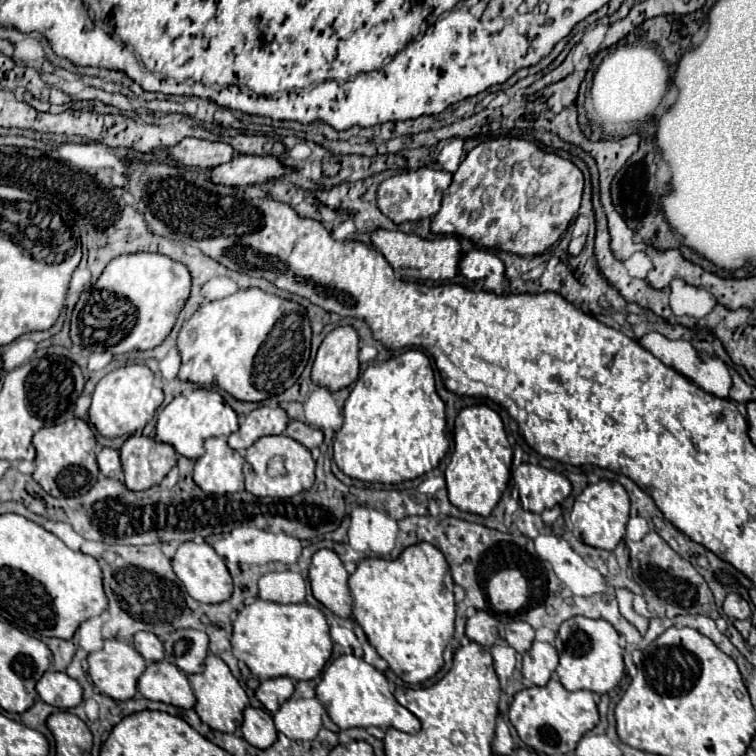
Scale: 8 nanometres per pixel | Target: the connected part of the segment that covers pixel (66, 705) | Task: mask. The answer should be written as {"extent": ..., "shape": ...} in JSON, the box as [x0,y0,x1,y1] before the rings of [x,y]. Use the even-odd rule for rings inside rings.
{"extent":[37,670,83,710],"shape":[[[47,670],[41,680],[37,682],[37,692],[39,696],[61,710],[75,708],[83,700],[83,688],[77,680],[67,676],[65,672],[55,672]]]}

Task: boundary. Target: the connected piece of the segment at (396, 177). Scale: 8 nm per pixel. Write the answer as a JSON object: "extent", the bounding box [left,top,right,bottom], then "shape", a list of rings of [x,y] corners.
{"extent":[377,167,451,224],"shape":[[[421,167],[419,170],[403,170],[383,180],[377,188],[377,208],[391,218],[395,224],[403,222],[417,222],[421,218],[433,218],[441,208],[443,192],[451,184],[451,174],[445,170],[431,170],[430,167]]]}

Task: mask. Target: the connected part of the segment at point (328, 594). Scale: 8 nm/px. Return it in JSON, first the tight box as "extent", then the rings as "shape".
{"extent":[309,550,353,618],"shape":[[[319,550],[313,554],[313,562],[309,566],[311,592],[325,608],[341,618],[349,618],[353,612],[347,578],[349,574],[333,550]]]}

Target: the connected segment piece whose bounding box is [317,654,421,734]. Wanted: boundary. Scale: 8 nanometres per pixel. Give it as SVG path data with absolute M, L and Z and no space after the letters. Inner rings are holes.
M353 654L339 656L321 676L321 682L317 686L317 700L325 706L329 718L341 728L395 728L401 732L415 734L421 730L421 722L417 716L413 716L407 708L403 708L393 692L389 690L389 682L383 672L375 670L371 664L367 664L363 658L357 658Z

